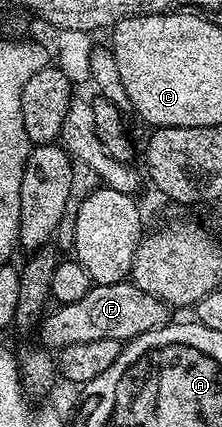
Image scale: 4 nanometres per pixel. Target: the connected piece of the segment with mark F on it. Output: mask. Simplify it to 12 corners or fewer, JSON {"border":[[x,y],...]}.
{"border":[[130,280],[92,284],[42,318],[51,351],[126,343],[169,321],[167,302]]}

